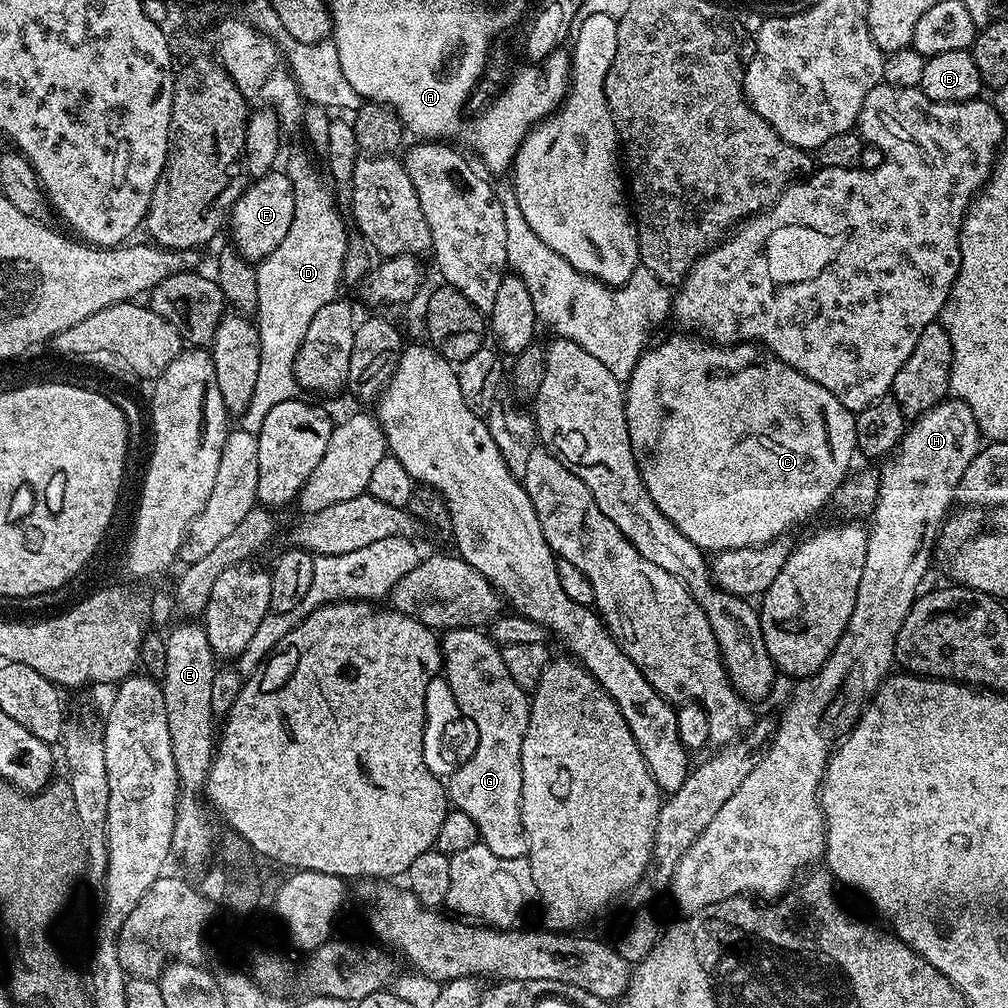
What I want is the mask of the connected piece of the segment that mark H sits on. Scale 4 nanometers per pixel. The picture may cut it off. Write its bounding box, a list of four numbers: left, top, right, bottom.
[670,398,982,914]

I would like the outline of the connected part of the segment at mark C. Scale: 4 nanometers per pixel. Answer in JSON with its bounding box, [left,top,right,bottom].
[624,334,856,554]

